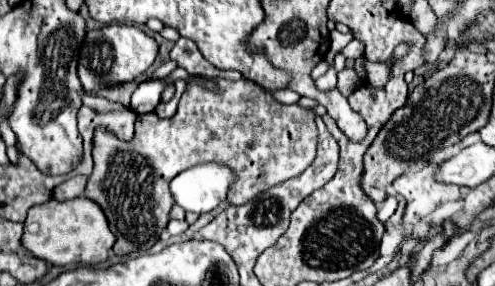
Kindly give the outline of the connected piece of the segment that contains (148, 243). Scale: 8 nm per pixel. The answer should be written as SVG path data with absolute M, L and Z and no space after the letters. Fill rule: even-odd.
M191 76L175 115L169 119L161 119L155 113L139 115L131 141L113 137L109 129L95 129L95 167L85 195L105 211L111 231L117 235L113 251L127 255L153 247L167 227L173 207L169 183L183 169L201 163L227 165L237 177L227 199L241 205L309 167L315 159L315 141L315 115L309 109L281 105L257 83L247 79L223 81L220 77ZM201 79L214 81L221 91L213 93L203 89L199 84Z

